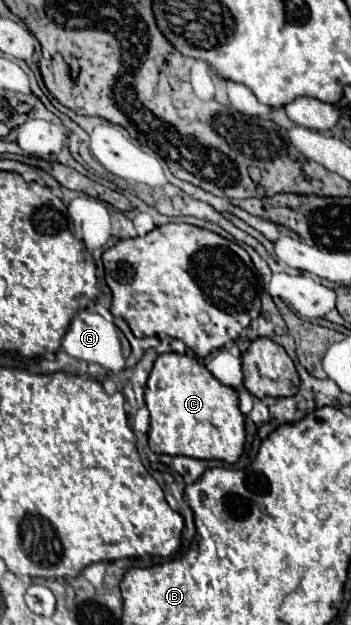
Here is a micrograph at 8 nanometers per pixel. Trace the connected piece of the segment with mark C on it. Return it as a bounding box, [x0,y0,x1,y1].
[145,352,245,464]

